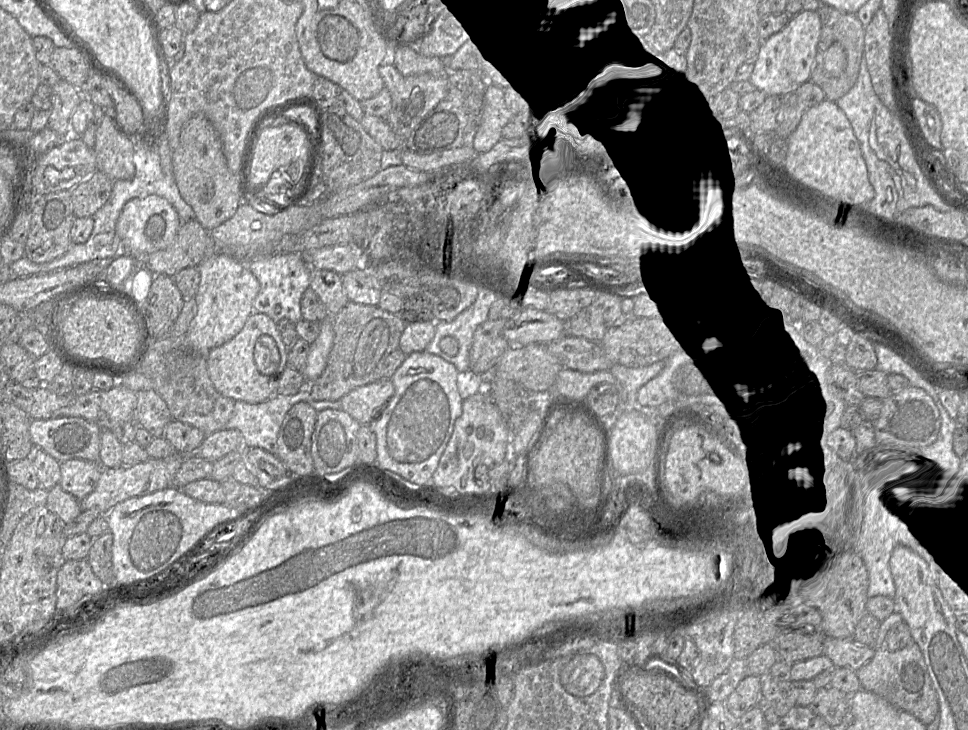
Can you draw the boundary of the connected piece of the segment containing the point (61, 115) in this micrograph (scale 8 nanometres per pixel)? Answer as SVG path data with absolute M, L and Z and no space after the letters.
M60 79L52 86L52 108L47 127L60 135L71 135L70 118L82 97L77 88Z

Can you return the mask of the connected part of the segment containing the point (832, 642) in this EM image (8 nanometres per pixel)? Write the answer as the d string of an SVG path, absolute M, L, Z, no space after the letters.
M831 639L824 640L824 654L829 657L835 667L851 668L855 672L874 656L875 649L866 645L861 645L853 639Z

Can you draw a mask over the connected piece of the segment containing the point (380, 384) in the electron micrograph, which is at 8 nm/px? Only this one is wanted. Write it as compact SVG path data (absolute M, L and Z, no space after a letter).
M381 378L344 395L340 399L342 410L361 424L369 424L385 408L393 394L392 379Z

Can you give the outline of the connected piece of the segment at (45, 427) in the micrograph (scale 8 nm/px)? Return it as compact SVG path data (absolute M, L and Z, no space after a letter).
M82 417L31 419L29 433L35 448L40 448L59 462L80 458L99 462L102 428Z

